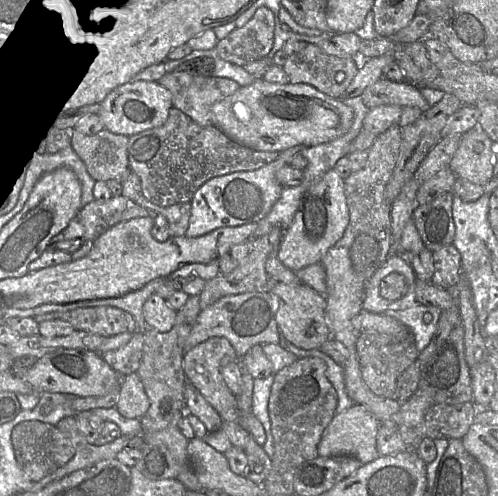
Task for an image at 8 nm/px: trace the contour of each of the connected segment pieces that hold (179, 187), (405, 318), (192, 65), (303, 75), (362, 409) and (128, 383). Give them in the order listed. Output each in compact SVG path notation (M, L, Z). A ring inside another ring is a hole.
M174 107L171 108L168 119L164 125L162 125L161 127L153 128L153 129L141 132L139 134L130 136L129 141L128 141L129 166L130 166L131 171L137 174L138 177L140 178L141 188L142 188L141 193L144 195L144 197L147 200L149 200L150 202L160 207L168 207L168 206L172 206L172 205L179 204L179 203L187 203L187 202L190 203L196 191L208 180L215 178L215 177L234 173L234 172L245 172L245 171L258 170L264 167L265 165L273 162L275 159L278 158L279 155L280 155L280 152L256 151L248 147L245 147L241 144L238 144L235 141L231 140L226 134L224 134L219 128L215 127L214 125L200 126L197 123L195 123L190 117L184 114L182 111Z
M416 304L405 310L388 310L384 314L397 319L409 328L417 350L421 352L430 344L442 312L438 307Z
M216 49L193 50L183 59L185 60L184 63L182 63L175 72L184 72L193 77L228 78L237 82L240 85L240 87L248 86L255 81L255 77L249 74L247 71L245 71L243 67L221 59L217 54Z
M308 43L300 52L289 56L282 66L291 84L309 84L322 93L340 99L356 76L357 57L341 58L323 52L318 45ZM337 72L344 72L345 79L337 82Z
M354 404L344 412L336 413L319 444L319 455L321 457L353 456L363 465L373 462L380 456L377 450L379 426L379 421L365 406Z
M136 372L123 376L115 407L126 418L140 419L149 409L150 402Z

